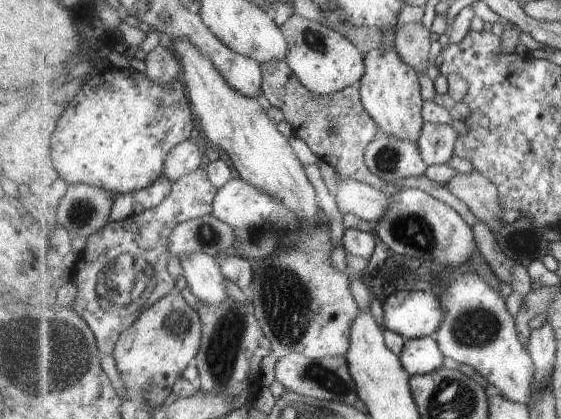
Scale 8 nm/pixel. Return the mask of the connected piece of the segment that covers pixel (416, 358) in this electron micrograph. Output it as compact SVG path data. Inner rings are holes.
M434 336L407 338L399 355L404 369L411 375L426 375L442 368L444 354Z

